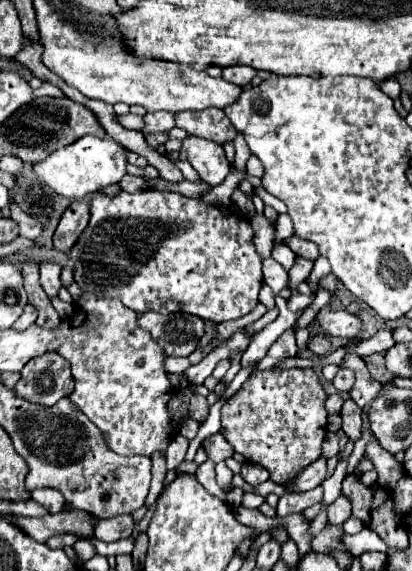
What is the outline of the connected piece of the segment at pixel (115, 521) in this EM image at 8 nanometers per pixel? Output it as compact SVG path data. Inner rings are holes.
M132 513L116 515L112 519L102 519L98 521L94 529L94 537L100 541L118 541L124 537L130 537L134 531L134 517Z

